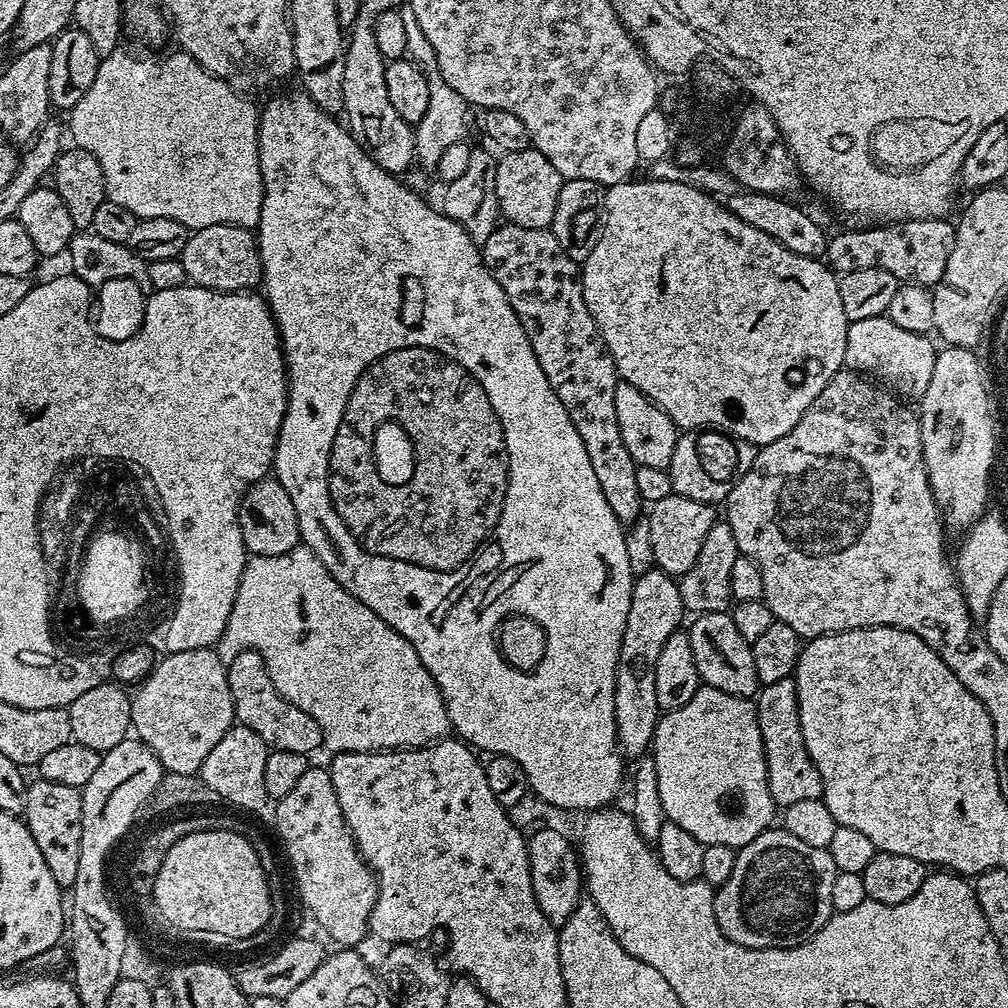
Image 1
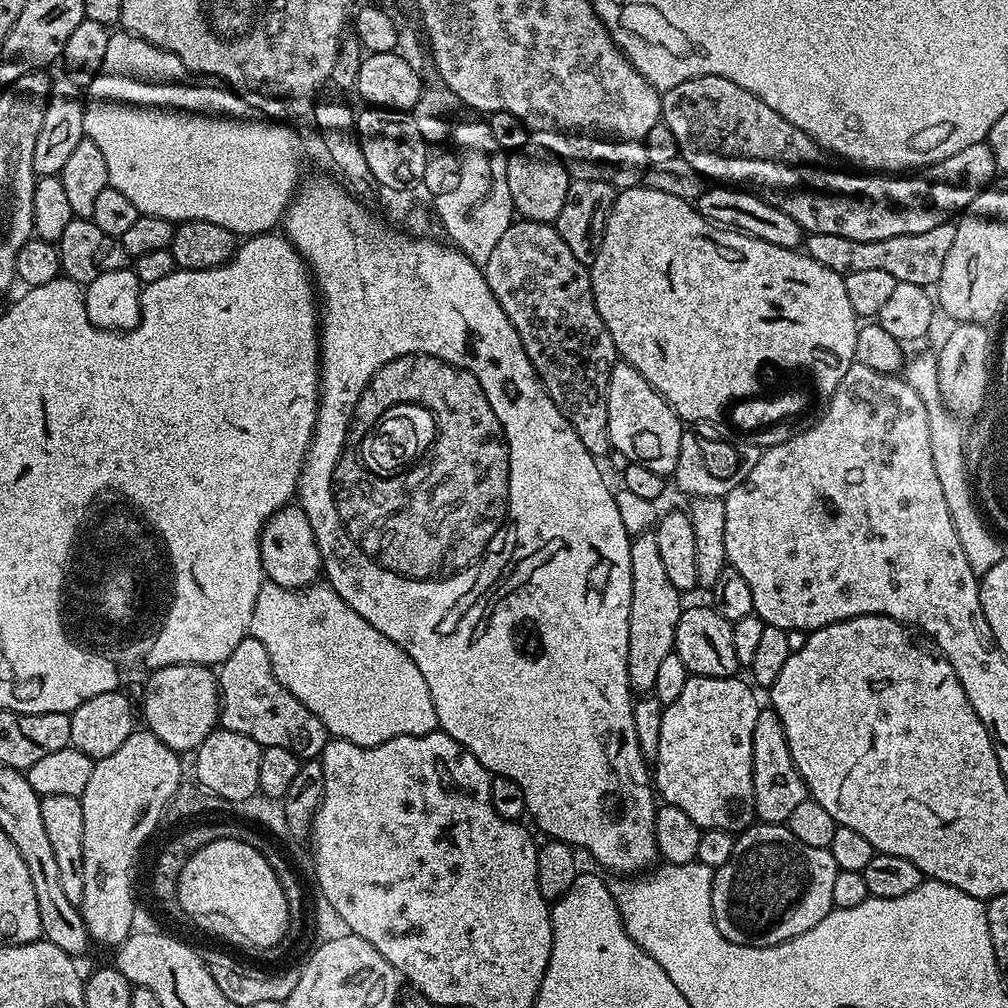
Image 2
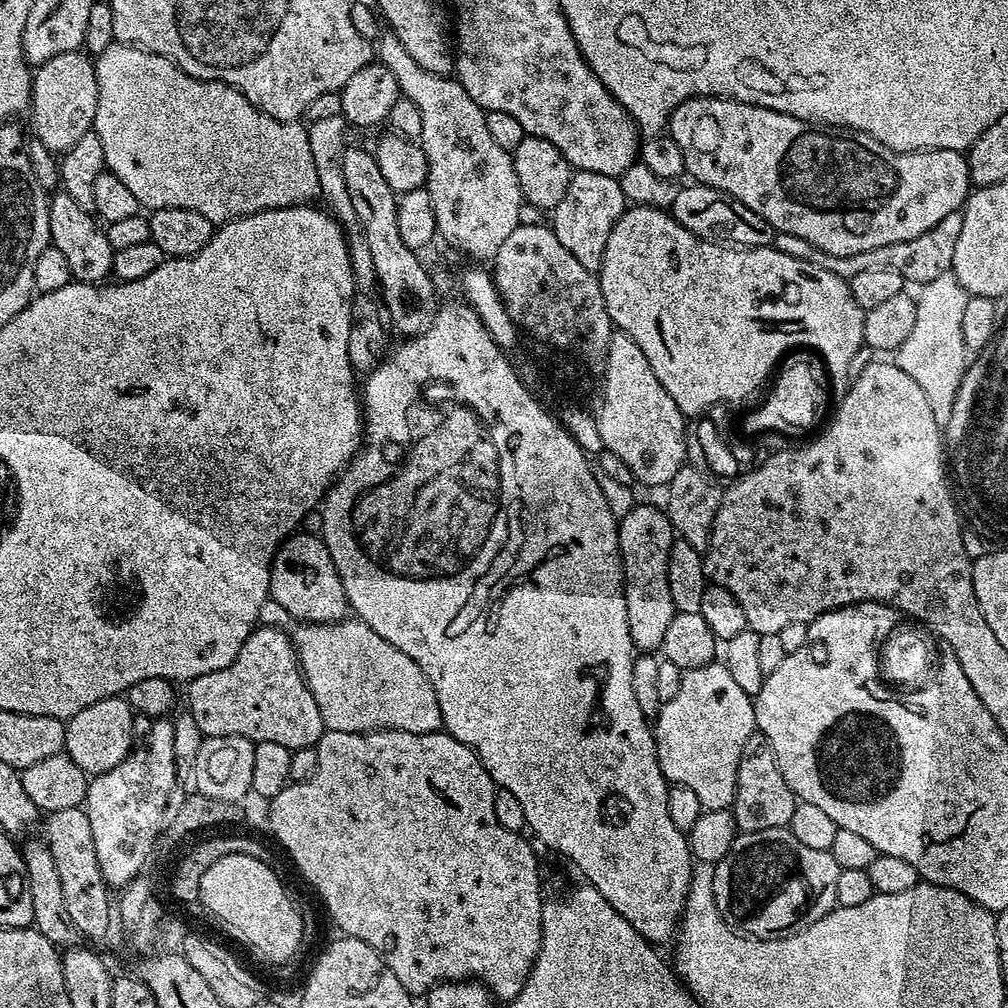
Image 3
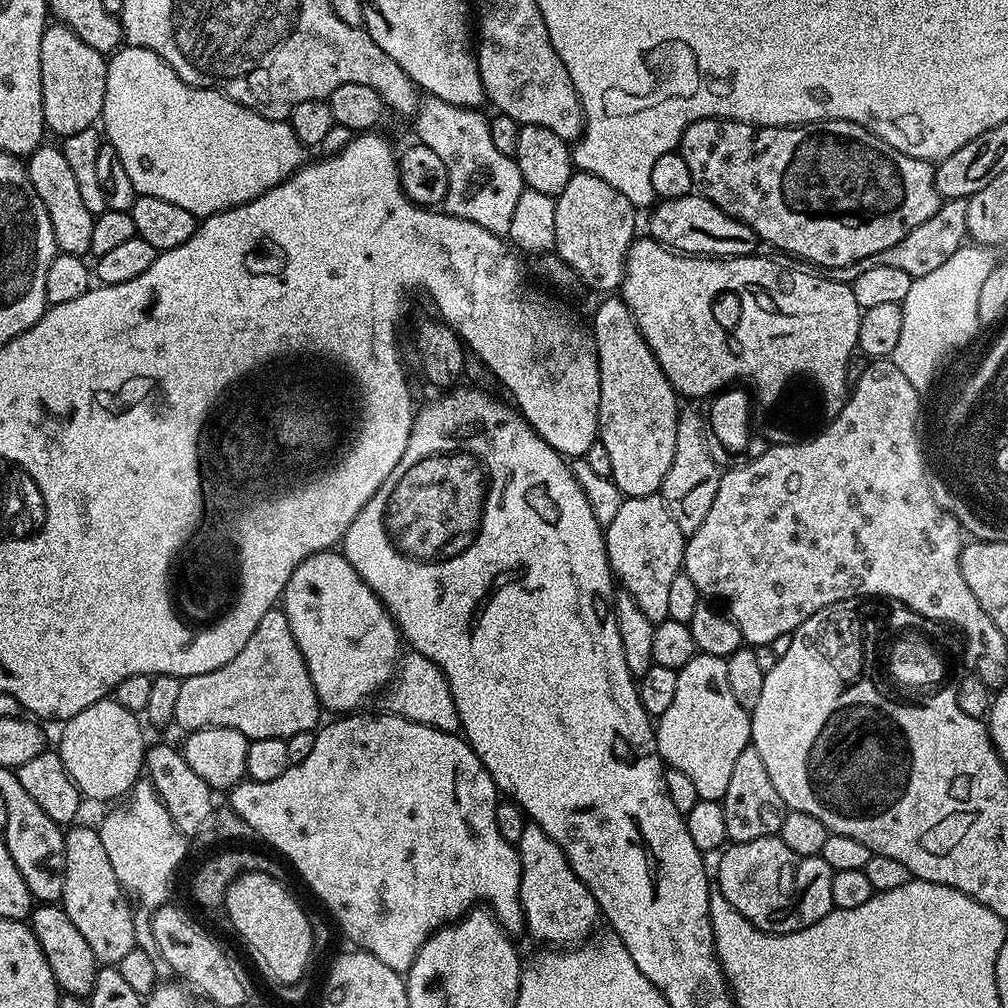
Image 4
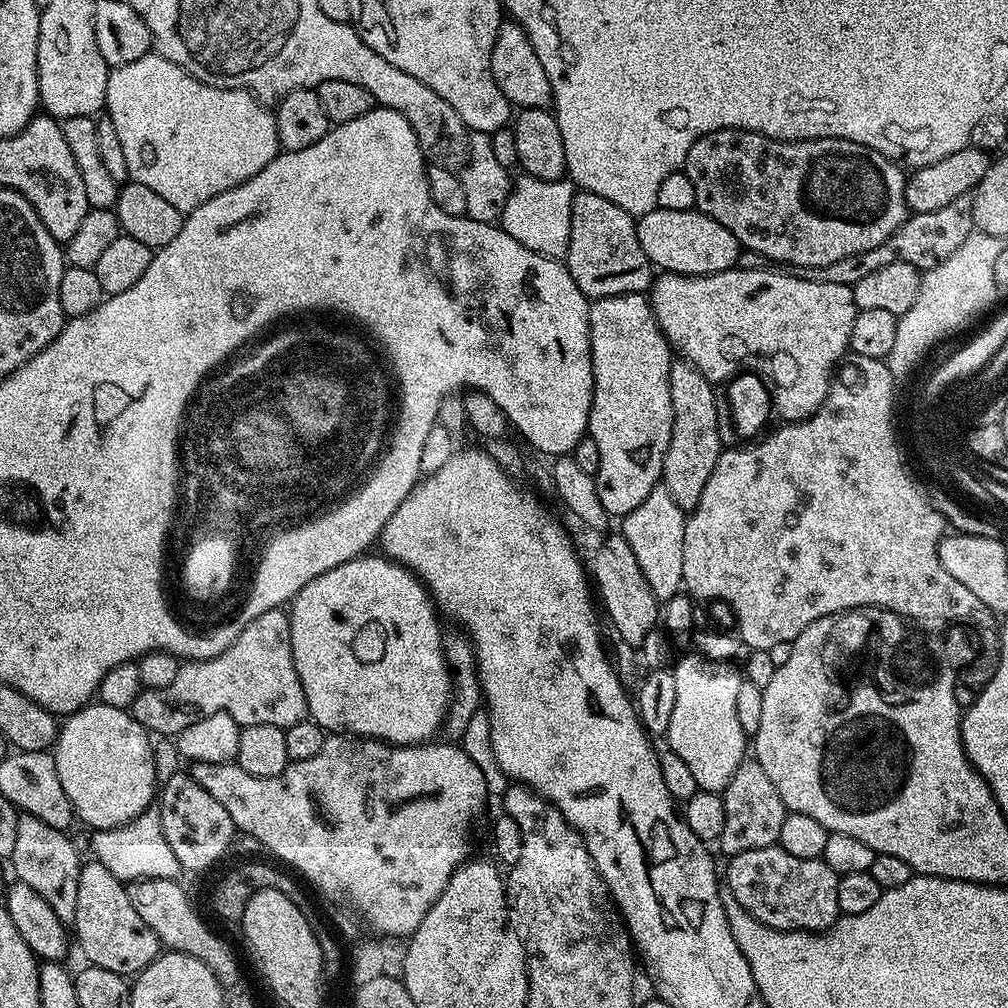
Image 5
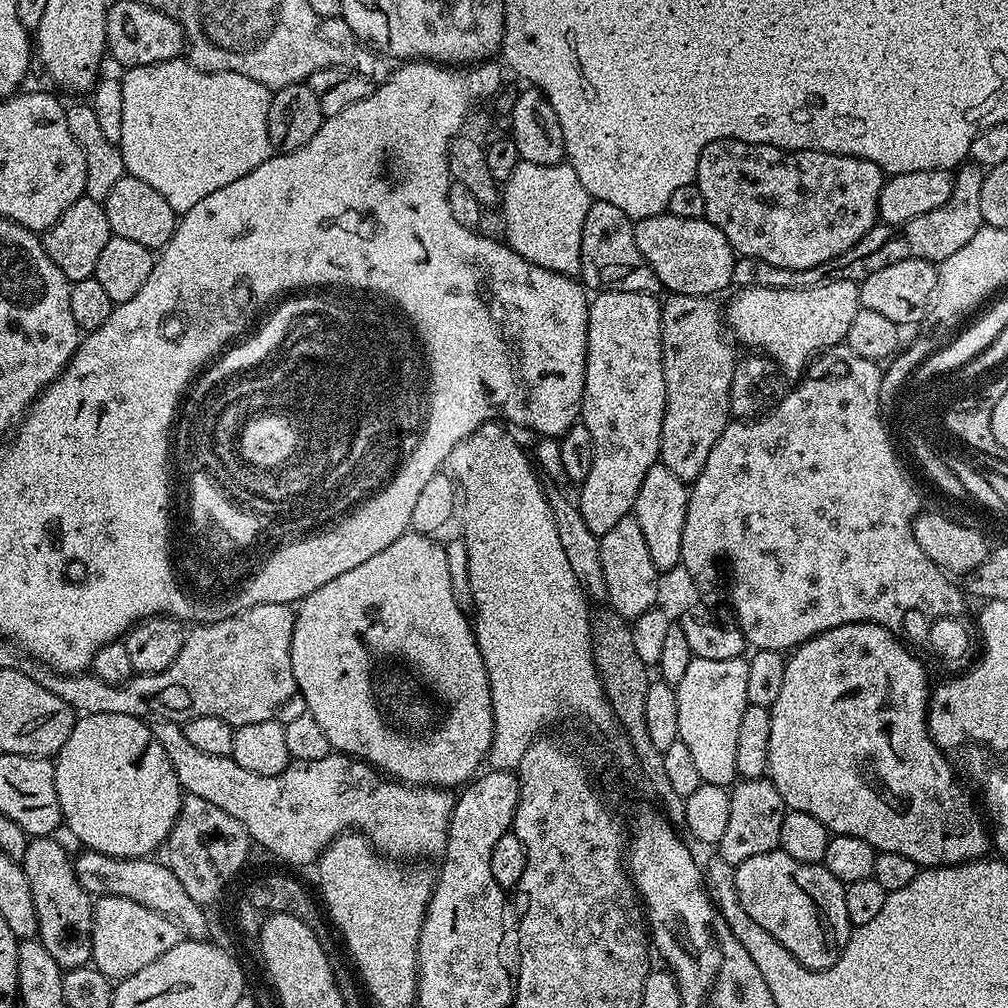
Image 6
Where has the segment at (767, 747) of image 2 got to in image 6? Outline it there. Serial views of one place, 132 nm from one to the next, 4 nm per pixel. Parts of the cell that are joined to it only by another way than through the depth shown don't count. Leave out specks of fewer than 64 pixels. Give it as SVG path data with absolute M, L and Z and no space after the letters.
M741 779L730 788L730 822L722 833L718 845L718 855L733 866L754 858L754 854L774 852L780 846L782 818L785 814L782 794L772 784L771 779Z

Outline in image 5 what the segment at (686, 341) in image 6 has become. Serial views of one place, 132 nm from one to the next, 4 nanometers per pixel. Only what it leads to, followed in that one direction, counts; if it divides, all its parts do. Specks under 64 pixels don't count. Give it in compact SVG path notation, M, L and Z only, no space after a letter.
M680 358L670 370L670 402L672 403L672 437L664 459L662 487L670 490L674 502L684 513L698 506L702 490L722 451L720 445L720 412L716 409L716 392L713 381L707 380L693 364Z

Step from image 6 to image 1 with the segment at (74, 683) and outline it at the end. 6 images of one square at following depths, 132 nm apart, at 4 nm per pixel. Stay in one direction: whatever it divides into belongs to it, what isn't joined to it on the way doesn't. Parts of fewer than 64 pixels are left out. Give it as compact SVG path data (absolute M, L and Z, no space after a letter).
M243 652L235 656L226 667L236 720L254 730L254 734L258 734L258 738L262 738L269 749L294 750L294 754L308 756L316 747L319 749L323 745L324 735L318 722L314 722L306 710L298 710L294 702L278 694L274 682L270 682L262 654Z

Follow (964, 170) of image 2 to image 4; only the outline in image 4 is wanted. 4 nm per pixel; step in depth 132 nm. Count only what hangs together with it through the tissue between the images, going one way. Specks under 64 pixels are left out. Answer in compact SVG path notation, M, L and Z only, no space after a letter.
M699 120L690 125L682 134L678 149L680 156L686 158L686 166L690 166L690 178L695 191L714 202L726 214L746 222L750 230L761 241L764 240L772 248L780 252L789 252L800 260L809 260L817 269L837 268L838 266L850 266L850 262L858 262L862 258L870 258L870 254L878 254L882 250L890 250L894 242L902 242L914 226L922 226L926 218L939 210L942 197L936 189L936 170L933 161L914 158L894 150L882 138L878 138L870 130L858 126L854 122L845 120L820 120L817 124L792 124L788 128L760 128L757 124L747 124L737 120Z

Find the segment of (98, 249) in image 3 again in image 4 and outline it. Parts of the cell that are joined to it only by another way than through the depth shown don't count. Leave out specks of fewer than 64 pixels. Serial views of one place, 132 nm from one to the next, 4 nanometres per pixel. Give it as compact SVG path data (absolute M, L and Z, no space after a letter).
M45 142L32 151L27 157L26 167L28 177L38 194L42 198L42 206L46 206L46 214L50 218L50 226L54 230L56 246L60 252L74 254L81 258L90 253L90 238L94 235L96 216L82 202L82 194L78 191L78 182L66 163L63 147L56 148L51 142Z

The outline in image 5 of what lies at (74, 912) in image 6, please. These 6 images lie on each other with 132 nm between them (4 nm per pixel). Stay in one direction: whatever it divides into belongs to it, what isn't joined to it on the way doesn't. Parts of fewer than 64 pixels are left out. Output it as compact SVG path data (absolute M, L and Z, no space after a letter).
M20 814L17 820L18 834L15 835L14 850L10 857L10 864L16 871L15 879L38 890L54 914L58 914L66 926L71 925L74 910L78 910L78 874L82 863L82 857L76 853L75 842L68 837L65 829L46 826L42 818Z

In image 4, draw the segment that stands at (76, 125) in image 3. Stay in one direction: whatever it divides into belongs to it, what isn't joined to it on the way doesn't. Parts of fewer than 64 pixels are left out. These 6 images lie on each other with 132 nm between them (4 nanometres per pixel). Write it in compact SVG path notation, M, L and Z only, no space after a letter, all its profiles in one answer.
M52 22L42 34L42 98L44 99L44 126L49 133L57 132L60 138L78 134L78 130L93 127L104 115L108 60L105 53L94 50L74 34L66 25Z

